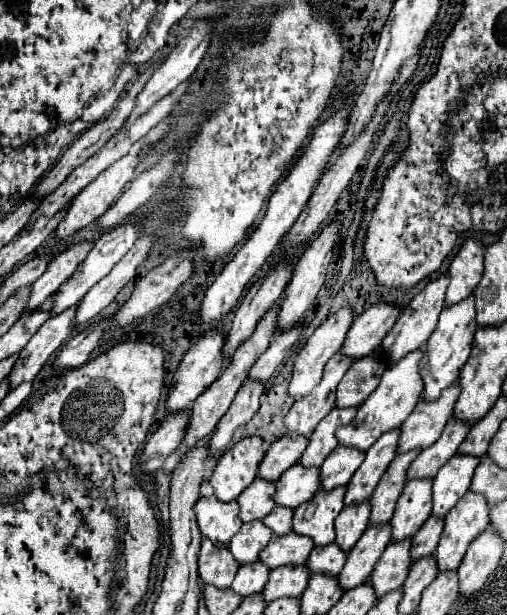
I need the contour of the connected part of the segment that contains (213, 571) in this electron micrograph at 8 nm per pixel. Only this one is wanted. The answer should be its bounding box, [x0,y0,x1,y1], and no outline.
[198,538,240,588]

